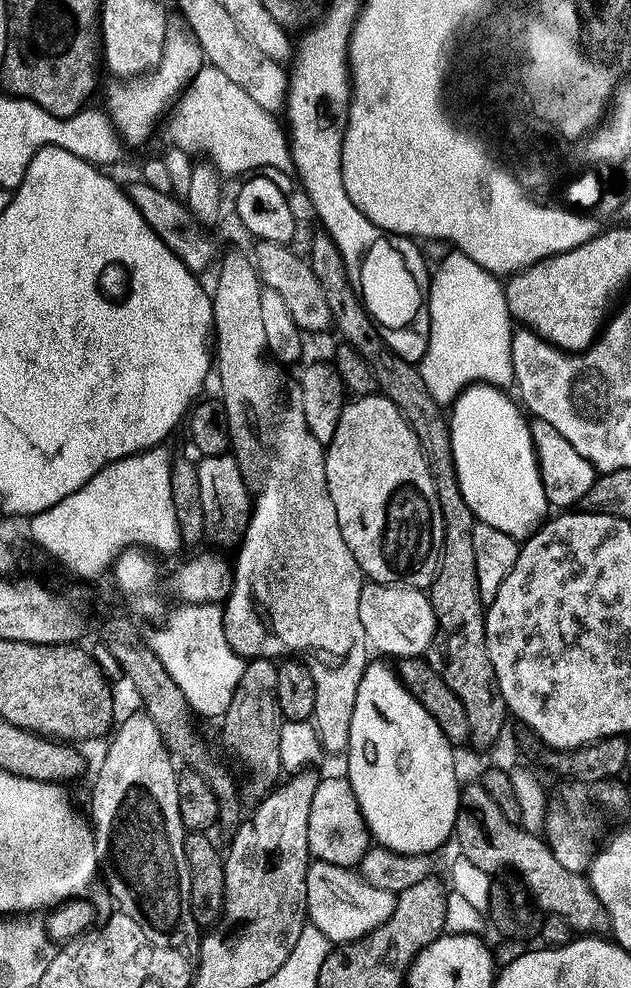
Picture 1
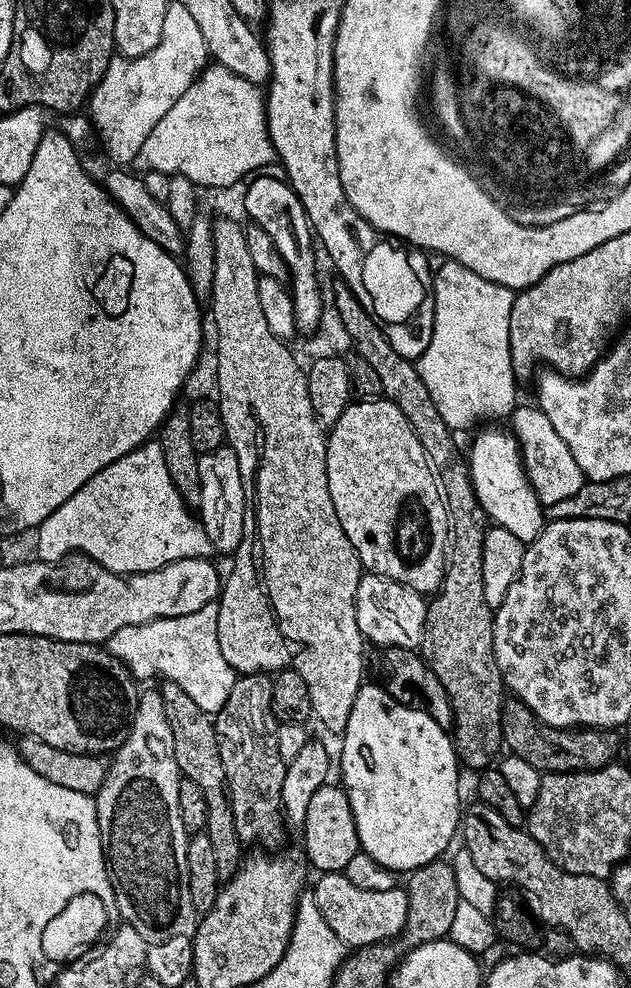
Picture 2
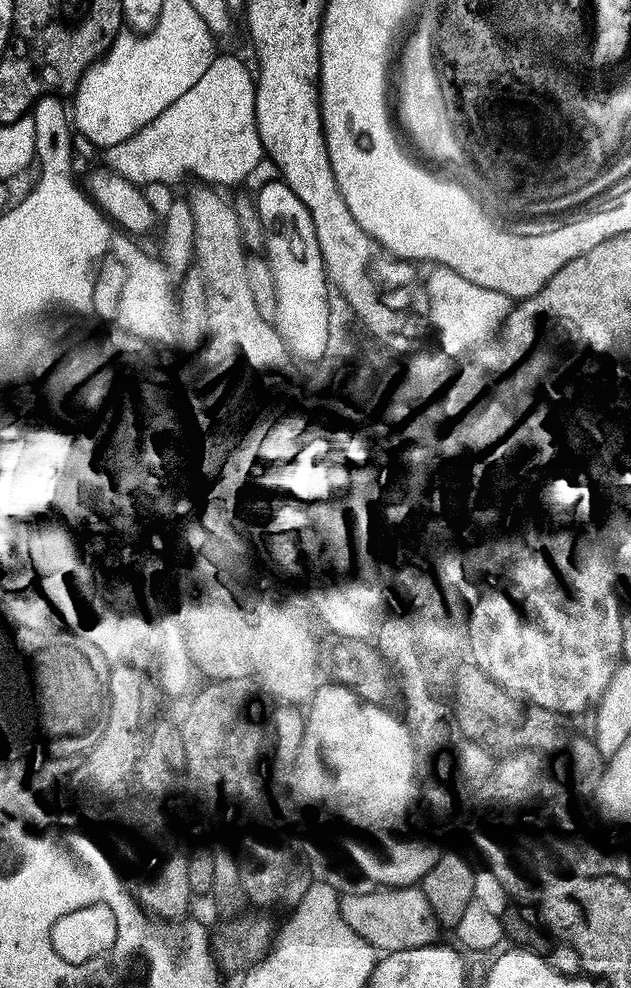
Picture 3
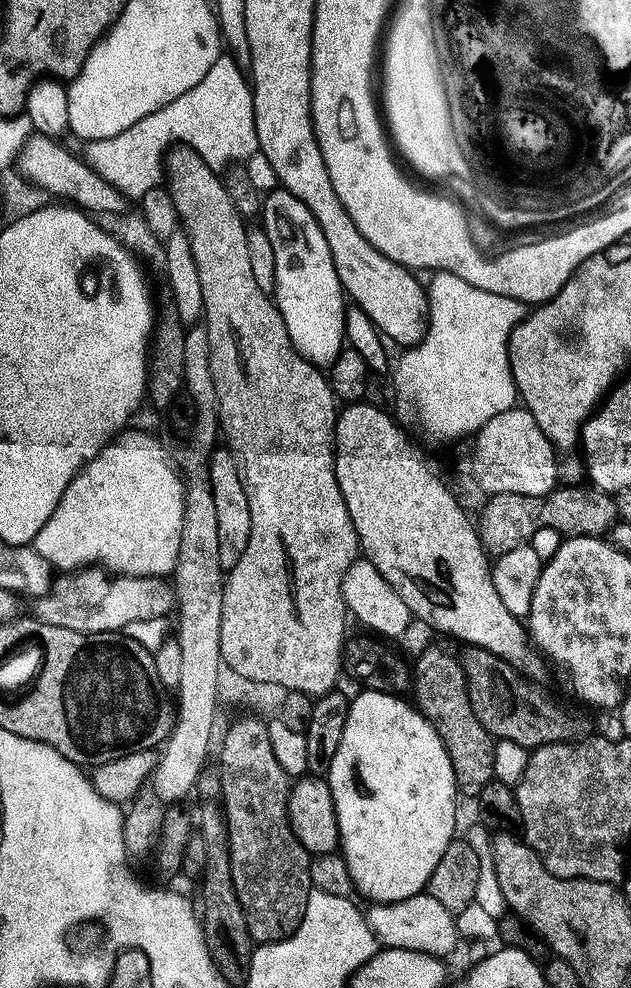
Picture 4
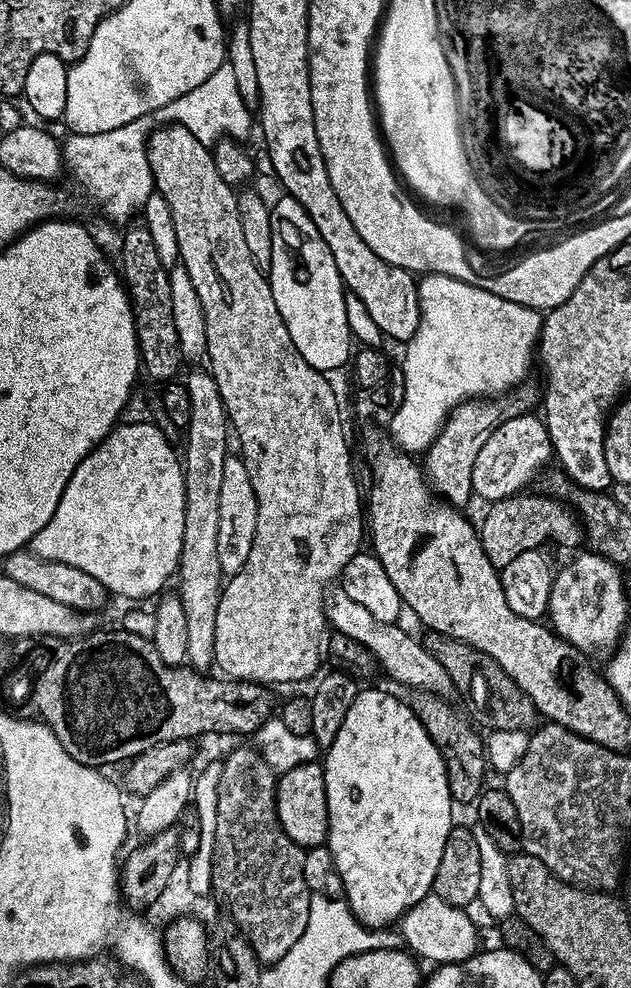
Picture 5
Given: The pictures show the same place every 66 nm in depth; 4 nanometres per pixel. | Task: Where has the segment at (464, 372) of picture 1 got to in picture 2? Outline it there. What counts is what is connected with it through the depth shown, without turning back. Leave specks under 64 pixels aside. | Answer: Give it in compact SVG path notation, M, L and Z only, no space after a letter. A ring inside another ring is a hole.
M447 259L442 270L432 277L432 297L434 298L434 326L430 346L415 361L422 382L426 382L426 390L430 390L430 398L434 398L434 406L438 406L438 414L442 414L442 422L453 430L472 428L479 420L487 416L511 417L512 409L517 407L516 384L518 377L512 369L510 358L510 310L512 309L513 289L490 282L474 270L462 266L457 260Z

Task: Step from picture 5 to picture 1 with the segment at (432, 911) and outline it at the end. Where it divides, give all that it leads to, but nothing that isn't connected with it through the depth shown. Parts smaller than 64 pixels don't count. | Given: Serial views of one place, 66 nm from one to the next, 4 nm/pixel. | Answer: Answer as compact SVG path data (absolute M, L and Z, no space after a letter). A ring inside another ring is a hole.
M316 860L308 865L306 874L307 919L333 945L348 944L370 934L394 914L397 893L370 886L353 869L339 868Z

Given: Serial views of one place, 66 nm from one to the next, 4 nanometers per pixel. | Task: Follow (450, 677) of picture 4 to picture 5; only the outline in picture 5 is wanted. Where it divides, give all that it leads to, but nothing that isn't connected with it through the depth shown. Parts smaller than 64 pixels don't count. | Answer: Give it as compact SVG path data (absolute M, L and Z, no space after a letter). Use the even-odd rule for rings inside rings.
M416 690L411 693L412 697L407 697L408 709L422 722L426 734L434 742L434 746L442 754L442 762L446 766L446 778L450 786L450 794L457 805L475 805L476 799L486 787L484 772L489 771L488 757L484 755L484 743L482 736L476 732L471 732L450 709L445 701L437 696L435 692L425 692Z

